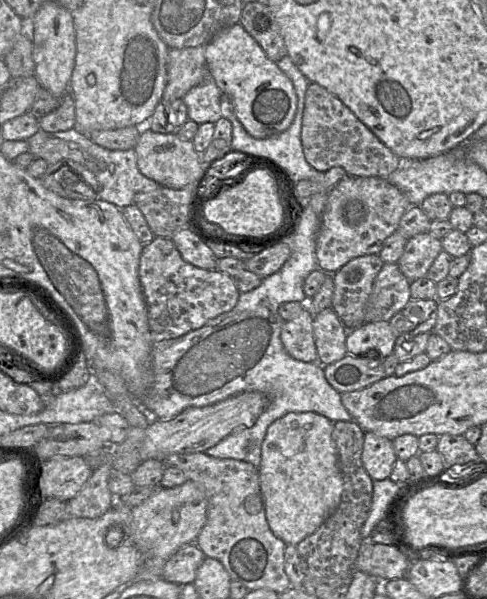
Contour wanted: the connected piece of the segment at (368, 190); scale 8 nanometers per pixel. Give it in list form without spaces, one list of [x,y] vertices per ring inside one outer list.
[[[346,175],[328,193],[316,238],[318,268],[333,274],[353,258],[379,255],[385,240],[398,230],[401,217],[410,207],[406,195],[386,178]]]

